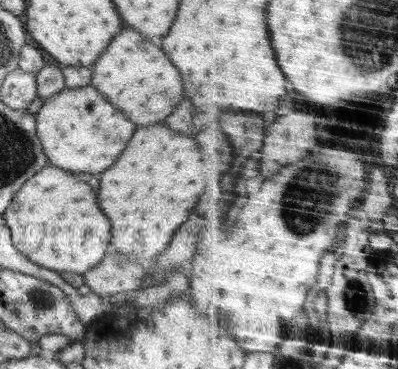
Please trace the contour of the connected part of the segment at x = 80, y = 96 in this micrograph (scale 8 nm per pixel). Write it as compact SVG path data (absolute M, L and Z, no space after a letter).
M92 85L62 89L44 100L35 114L36 131L48 164L72 173L102 173L128 145L134 123L114 107Z

